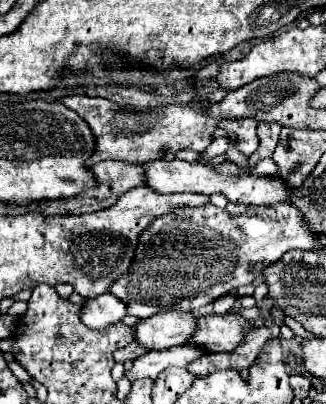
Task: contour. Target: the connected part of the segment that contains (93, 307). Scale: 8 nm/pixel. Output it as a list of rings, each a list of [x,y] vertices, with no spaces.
[[[101,294],[93,300],[87,300],[83,304],[83,312],[81,312],[81,320],[89,326],[89,328],[107,328],[115,322],[121,322],[125,316],[125,302],[117,300],[117,296],[113,294]]]

